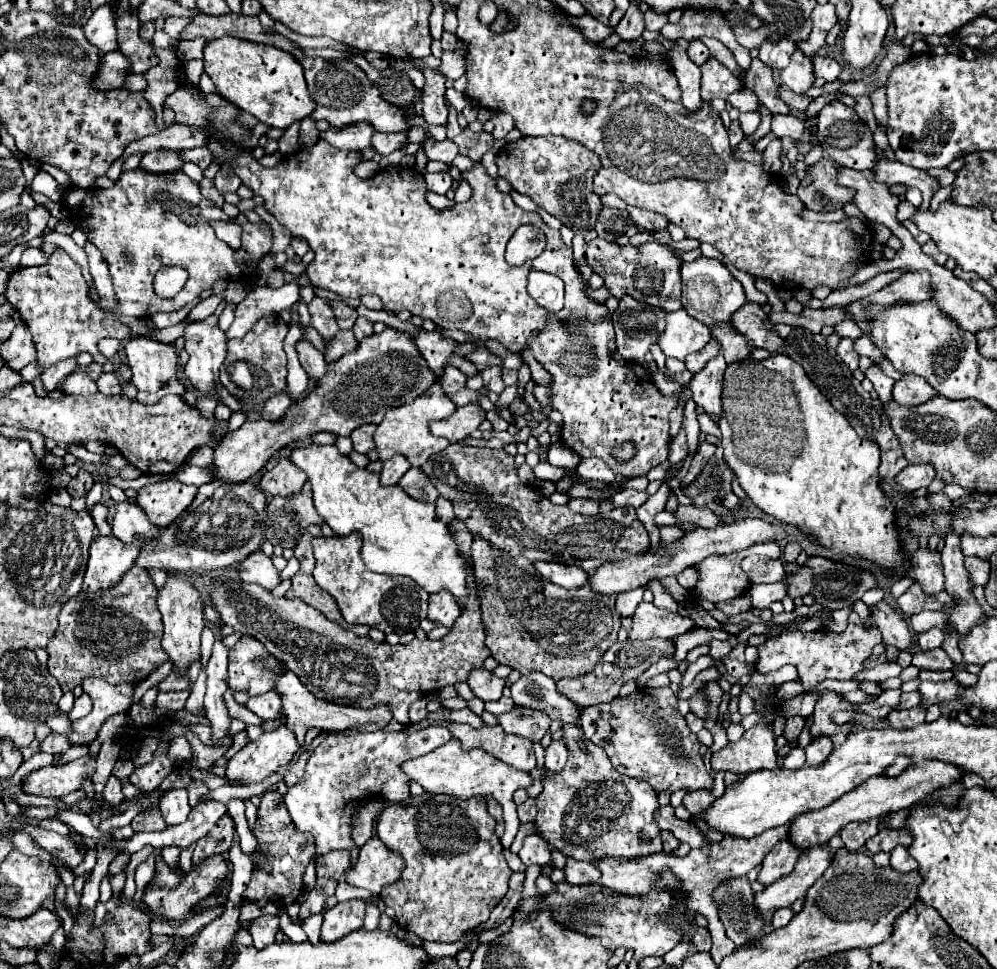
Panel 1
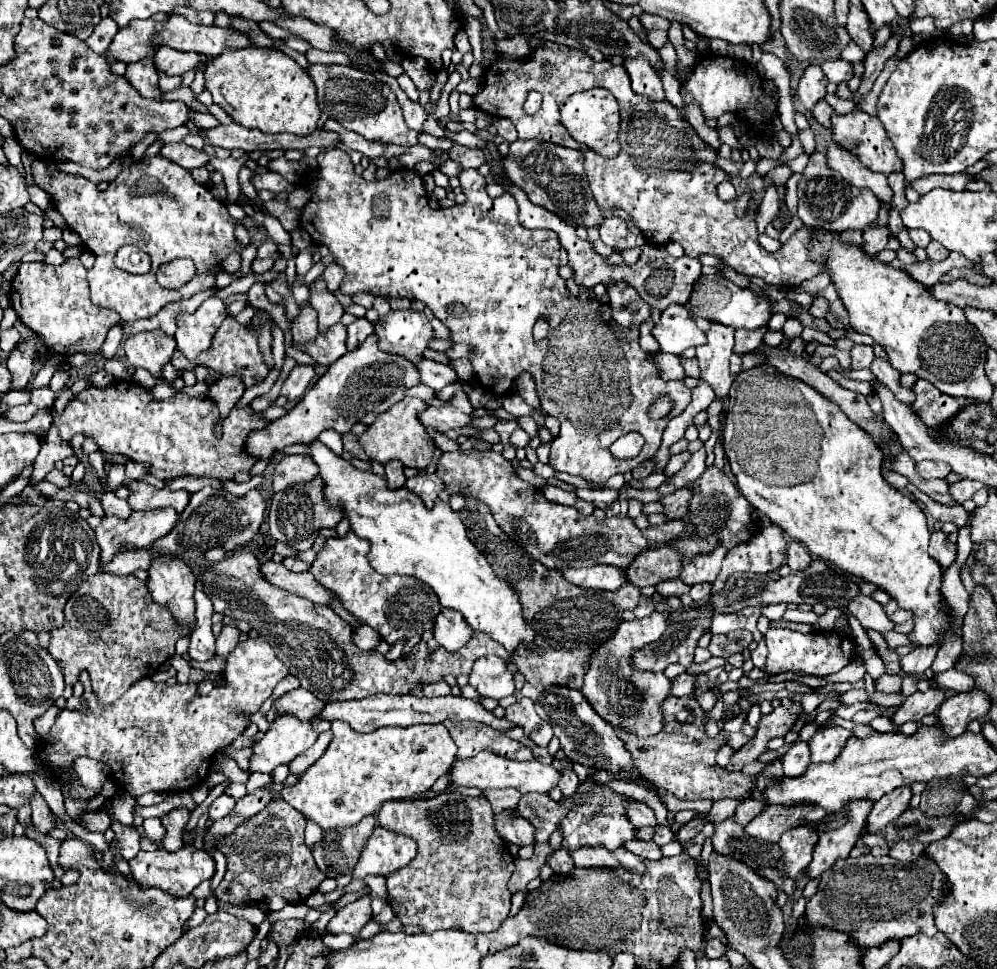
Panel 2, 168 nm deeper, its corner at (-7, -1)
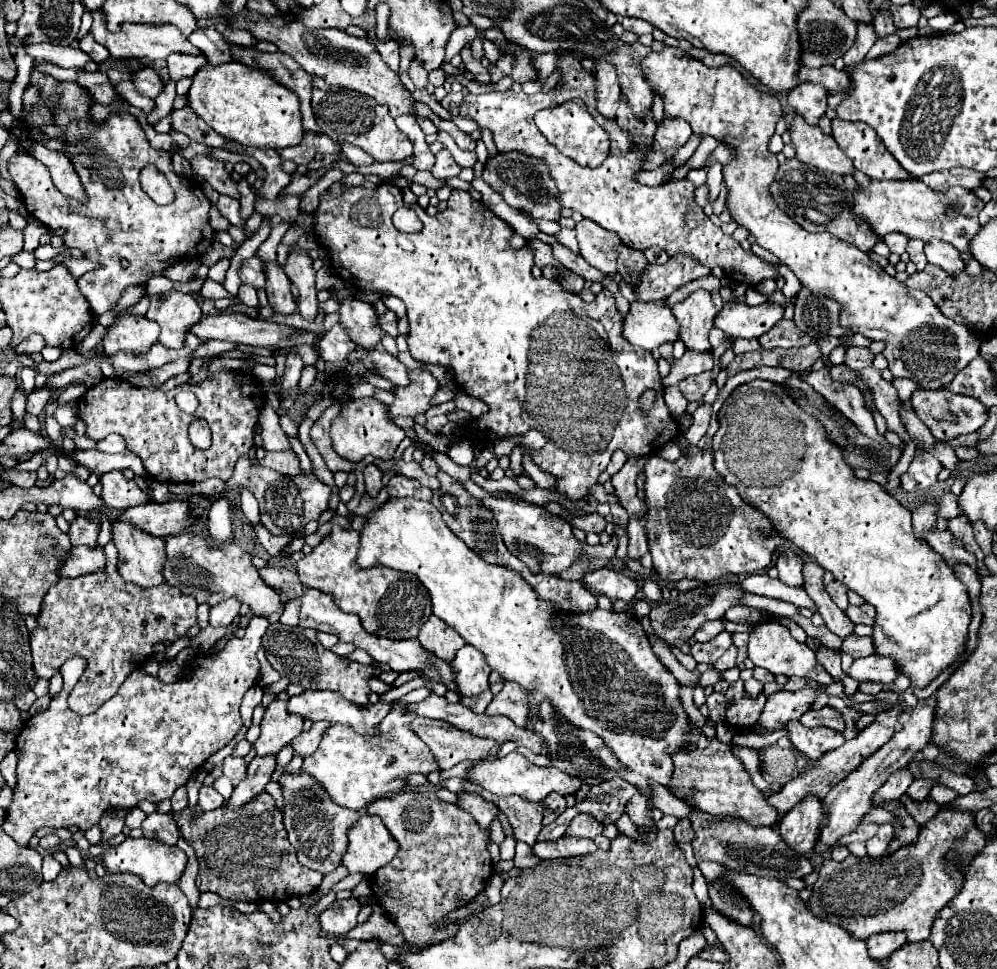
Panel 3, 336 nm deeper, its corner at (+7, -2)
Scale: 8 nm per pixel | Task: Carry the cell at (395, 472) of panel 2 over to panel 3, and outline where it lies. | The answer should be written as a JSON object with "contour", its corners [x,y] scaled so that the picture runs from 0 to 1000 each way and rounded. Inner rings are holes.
{"contour":[[[367,480],[365,484],[365,501],[367,501],[367,511],[377,513],[383,505],[383,486],[377,480]]]}

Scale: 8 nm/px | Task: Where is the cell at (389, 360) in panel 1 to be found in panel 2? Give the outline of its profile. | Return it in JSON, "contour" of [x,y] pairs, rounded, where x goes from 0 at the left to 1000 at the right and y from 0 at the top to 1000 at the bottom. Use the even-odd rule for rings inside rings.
{"contour":[[[373,345],[355,363],[347,363],[343,369],[339,369],[309,402],[309,407],[283,431],[269,436],[269,440],[263,444],[255,444],[249,450],[245,466],[257,475],[269,475],[275,469],[281,469],[287,460],[315,456],[325,444],[351,448],[351,442],[357,436],[373,438],[379,427],[403,413],[409,402],[407,392],[421,392],[417,376],[403,367],[383,363],[379,359],[379,347]]]}

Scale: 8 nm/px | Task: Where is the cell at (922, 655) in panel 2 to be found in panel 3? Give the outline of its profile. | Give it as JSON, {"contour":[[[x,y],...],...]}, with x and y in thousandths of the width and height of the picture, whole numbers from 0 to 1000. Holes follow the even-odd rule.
{"contour":[[[871,676],[867,680],[857,680],[849,697],[859,703],[879,703],[879,705],[891,707],[897,703],[897,699],[901,699],[901,692],[893,678]]]}

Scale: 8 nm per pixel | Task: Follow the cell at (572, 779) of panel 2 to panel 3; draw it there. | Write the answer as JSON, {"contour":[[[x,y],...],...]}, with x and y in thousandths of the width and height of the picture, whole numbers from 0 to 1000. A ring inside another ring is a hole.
{"contour":[[[552,818],[552,820],[548,822],[548,831],[562,841],[562,839],[568,835],[568,825],[566,825],[564,820],[560,820],[560,818]]]}

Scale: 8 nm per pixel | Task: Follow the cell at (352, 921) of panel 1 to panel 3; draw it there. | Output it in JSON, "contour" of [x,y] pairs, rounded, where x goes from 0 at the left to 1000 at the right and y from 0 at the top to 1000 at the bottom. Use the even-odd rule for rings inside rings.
{"contour":[[[357,926],[347,930],[335,930],[323,944],[321,955],[323,961],[335,963],[335,965],[347,965],[351,959],[357,957],[357,944],[361,942],[363,934]]]}

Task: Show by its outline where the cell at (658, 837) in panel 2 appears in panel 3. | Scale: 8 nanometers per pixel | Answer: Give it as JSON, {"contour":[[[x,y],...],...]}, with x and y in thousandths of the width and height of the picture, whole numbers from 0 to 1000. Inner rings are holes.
{"contour":[[[638,818],[630,831],[628,831],[628,841],[632,843],[632,847],[636,851],[656,851],[656,847],[652,847],[652,835],[650,835],[650,827],[646,825],[646,820]]]}

